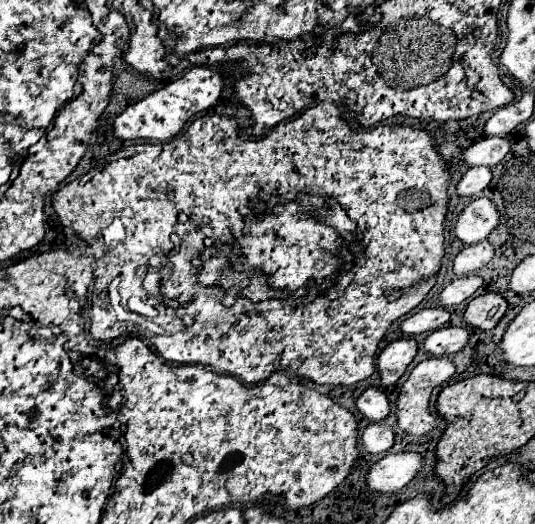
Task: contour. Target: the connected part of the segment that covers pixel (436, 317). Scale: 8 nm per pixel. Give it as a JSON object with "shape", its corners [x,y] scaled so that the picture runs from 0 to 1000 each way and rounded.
{"shape":[[[791,588],[779,599],[764,603],[750,615],[750,634],[757,641],[779,641],[787,634],[809,634],[839,618],[839,592],[836,588]]]}

